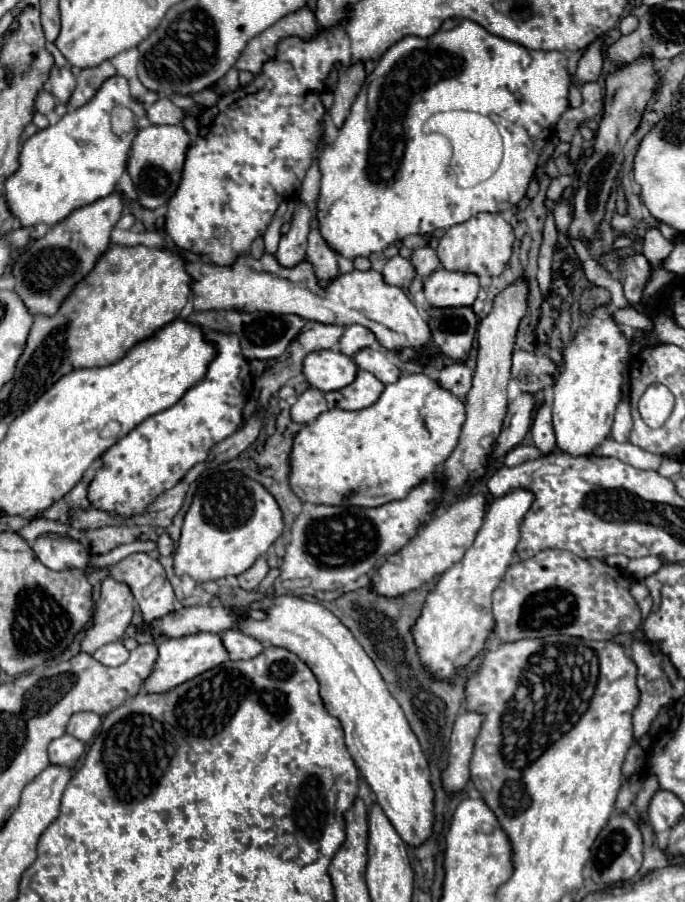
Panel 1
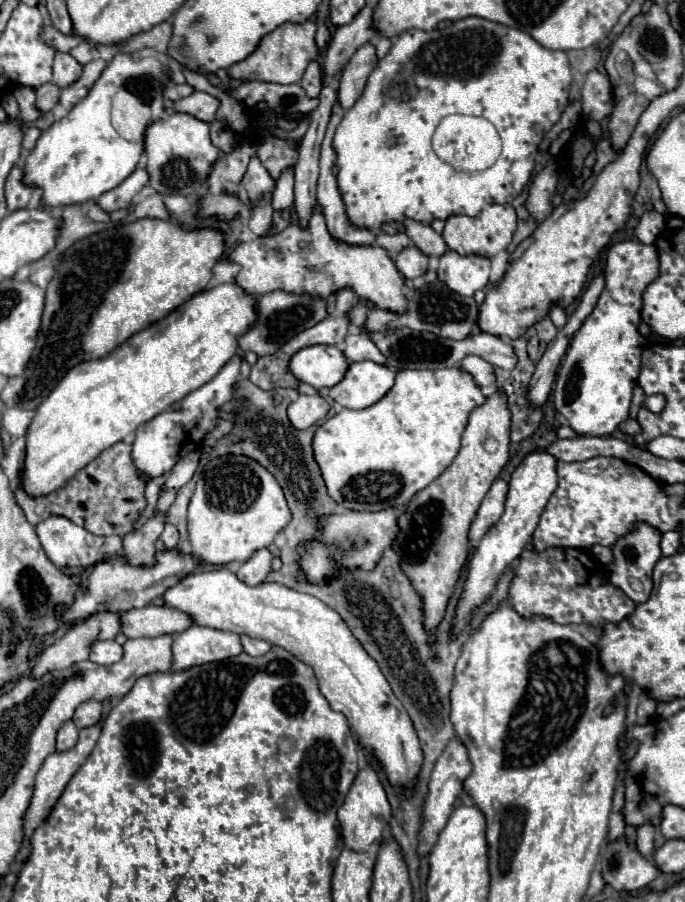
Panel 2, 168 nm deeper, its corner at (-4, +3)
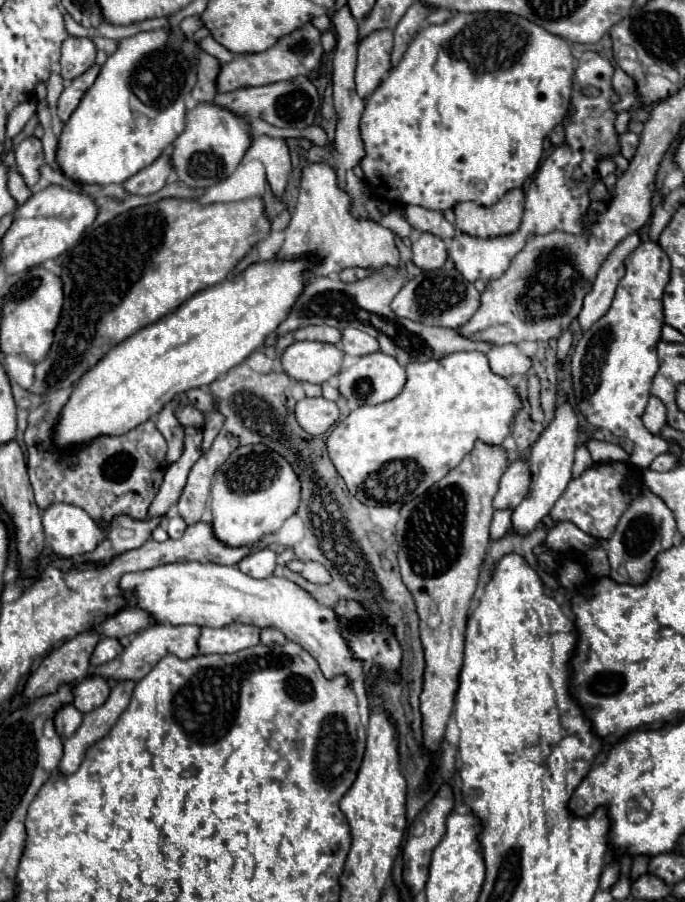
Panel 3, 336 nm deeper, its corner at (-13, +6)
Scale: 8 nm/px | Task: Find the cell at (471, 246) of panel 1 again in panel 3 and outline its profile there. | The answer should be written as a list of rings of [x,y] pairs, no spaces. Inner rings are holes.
[[[511,189],[493,207],[459,203],[455,207],[455,227],[471,237],[503,237],[519,229],[525,197],[521,189]]]

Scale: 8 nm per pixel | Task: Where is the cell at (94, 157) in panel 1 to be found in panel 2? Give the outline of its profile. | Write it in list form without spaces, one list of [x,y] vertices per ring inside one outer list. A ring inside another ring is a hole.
[[[116,54],[90,88],[88,96],[80,100],[60,122],[54,122],[36,142],[36,148],[24,162],[24,182],[44,188],[44,204],[70,206],[96,200],[100,194],[116,188],[138,166],[144,154],[142,142],[124,140],[110,124],[112,96],[132,78],[152,78],[152,88],[160,92],[166,66],[156,58],[134,60],[132,54]]]

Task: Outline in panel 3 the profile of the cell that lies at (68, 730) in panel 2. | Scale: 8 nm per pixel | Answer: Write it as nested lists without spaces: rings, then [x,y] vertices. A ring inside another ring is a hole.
[[[65,705],[55,715],[55,727],[61,737],[71,737],[83,721],[83,713],[79,713],[73,705]]]

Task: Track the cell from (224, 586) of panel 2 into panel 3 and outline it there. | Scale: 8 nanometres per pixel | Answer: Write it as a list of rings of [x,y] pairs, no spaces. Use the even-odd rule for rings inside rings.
[[[169,563],[141,573],[127,573],[121,579],[121,589],[131,591],[137,597],[141,609],[149,611],[157,623],[171,625],[199,625],[199,627],[225,627],[231,623],[247,623],[259,629],[279,629],[287,641],[295,641],[309,655],[313,655],[327,679],[345,675],[349,683],[357,677],[365,677],[361,659],[355,659],[347,639],[341,635],[341,623],[335,611],[319,603],[311,593],[285,577],[253,579],[237,565],[201,565],[193,563]]]

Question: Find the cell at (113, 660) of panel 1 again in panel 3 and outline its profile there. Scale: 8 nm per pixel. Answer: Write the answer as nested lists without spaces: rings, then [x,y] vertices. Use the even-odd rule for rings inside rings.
[[[103,637],[103,639],[97,643],[95,651],[93,651],[91,665],[93,665],[93,667],[103,665],[103,663],[115,659],[119,653],[123,653],[123,645],[121,645],[117,639],[113,639],[113,637]]]

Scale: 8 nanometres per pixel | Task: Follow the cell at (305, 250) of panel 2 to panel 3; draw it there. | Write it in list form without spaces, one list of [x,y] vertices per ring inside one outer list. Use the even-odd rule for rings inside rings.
[[[313,163],[303,169],[297,207],[285,229],[285,241],[275,253],[277,261],[293,261],[305,257],[313,257],[315,265],[303,273],[315,277],[341,273],[347,267],[383,269],[387,265],[399,267],[401,263],[393,231],[373,221],[357,221],[349,215],[349,195],[337,189],[337,175],[329,163]]]

